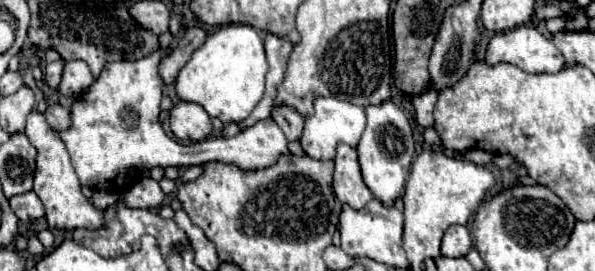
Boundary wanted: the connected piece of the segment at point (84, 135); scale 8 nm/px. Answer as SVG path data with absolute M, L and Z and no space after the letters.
M159 56L139 60L117 60L103 66L105 70L71 106L71 126L57 132L67 146L79 182L89 188L123 194L137 180L121 180L121 176L137 176L155 166L195 166L211 160L237 164L245 170L259 170L275 164L287 152L287 138L271 120L259 120L233 138L207 138L189 146L171 140L159 124L159 104L163 82L157 74Z

